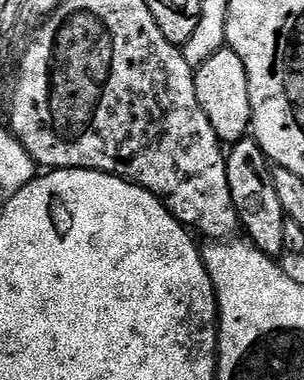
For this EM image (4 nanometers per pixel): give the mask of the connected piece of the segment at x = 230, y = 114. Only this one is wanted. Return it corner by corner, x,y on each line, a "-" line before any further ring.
229,49
218,51
196,68
194,80
196,101
200,101
204,117
212,121
212,129
216,129
223,144
233,145
247,138
252,127
252,101
248,93
248,73
238,54

